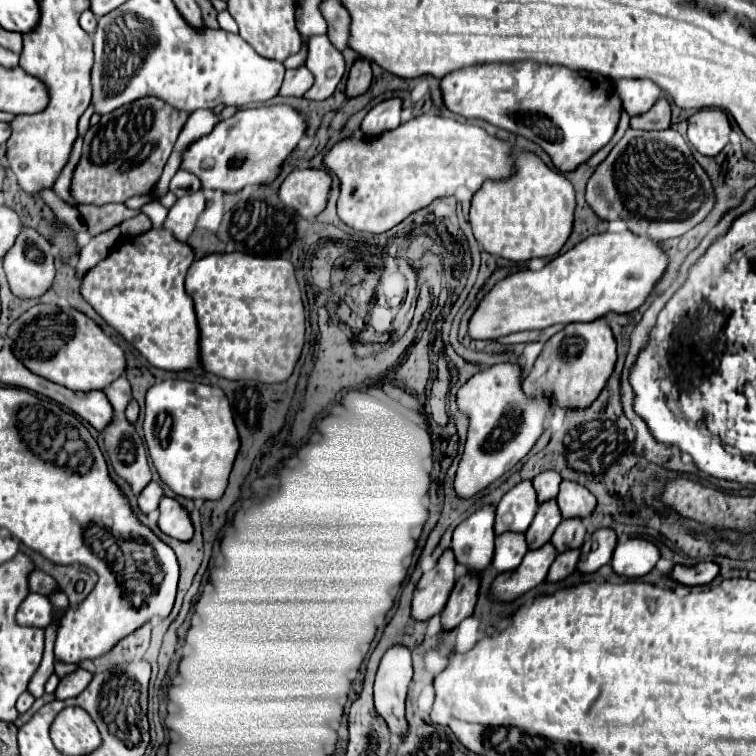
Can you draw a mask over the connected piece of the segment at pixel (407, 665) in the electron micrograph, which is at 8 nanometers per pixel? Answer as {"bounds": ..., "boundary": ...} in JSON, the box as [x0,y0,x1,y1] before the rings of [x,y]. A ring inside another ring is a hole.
{"bounds":[374,646,412,740],"boundary":[[[392,646],[378,668],[374,682],[376,710],[386,718],[392,734],[402,740],[408,734],[408,722],[404,716],[406,690],[412,680],[410,650],[404,646]]]}

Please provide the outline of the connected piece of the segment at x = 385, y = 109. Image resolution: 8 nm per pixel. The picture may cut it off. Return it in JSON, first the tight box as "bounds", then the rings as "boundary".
{"bounds":[360,98,402,138],"boundary":[[[398,98],[392,100],[384,100],[380,104],[376,104],[364,118],[360,132],[364,138],[376,138],[382,132],[388,132],[396,126],[400,126],[400,110],[402,110],[402,102]]]}

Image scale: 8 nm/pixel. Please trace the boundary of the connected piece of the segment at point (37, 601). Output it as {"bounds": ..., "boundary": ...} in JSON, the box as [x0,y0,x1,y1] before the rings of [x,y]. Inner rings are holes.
{"bounds":[16,592,54,628],"boundary":[[[31,592],[20,604],[16,616],[18,616],[20,626],[48,628],[54,620],[54,606],[50,600],[46,600],[46,596]]]}

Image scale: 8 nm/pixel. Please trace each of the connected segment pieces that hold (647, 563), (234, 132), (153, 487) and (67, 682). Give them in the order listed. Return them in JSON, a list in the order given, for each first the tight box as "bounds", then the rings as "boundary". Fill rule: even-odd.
[{"bounds":[610,538,660,578],"boundary":[[[630,538],[616,546],[610,564],[618,576],[640,578],[656,566],[658,558],[660,552],[652,542],[642,538]]]},{"bounds":[180,104,306,192],"boundary":[[[288,104],[238,110],[232,118],[218,122],[208,136],[194,142],[184,152],[180,168],[196,174],[204,188],[222,192],[238,192],[252,184],[270,184],[278,178],[284,160],[294,152],[306,130],[306,116]]]},{"bounds":[138,482,162,514],"boundary":[[[150,482],[144,492],[138,496],[138,508],[144,512],[144,514],[150,514],[158,508],[158,502],[162,498],[162,488],[156,484],[156,482]]]},{"bounds":[54,668,93,700],"boundary":[[[79,668],[77,671],[62,678],[54,694],[56,699],[65,700],[80,694],[90,683],[93,674]]]}]

